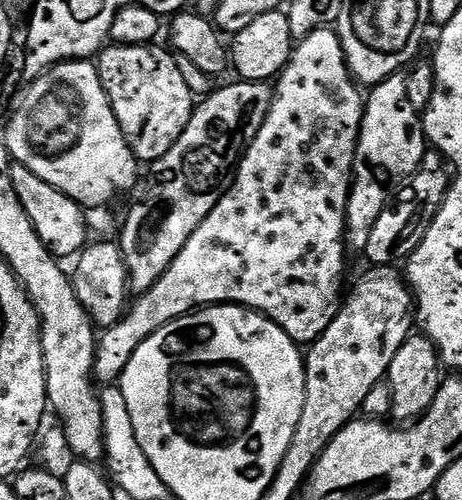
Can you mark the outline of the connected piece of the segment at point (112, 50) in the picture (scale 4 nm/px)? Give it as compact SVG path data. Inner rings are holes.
M110 43L101 49L95 60L105 93L115 110L115 118L119 122L131 150L141 162L145 162L145 160L152 162L163 158L163 154L167 154L167 150L171 150L171 146L175 146L175 142L181 137L183 130L187 130L187 122L191 122L195 107L195 95L179 72L174 53L169 50L164 52L163 49L157 47L147 44L131 46L130 44Z

